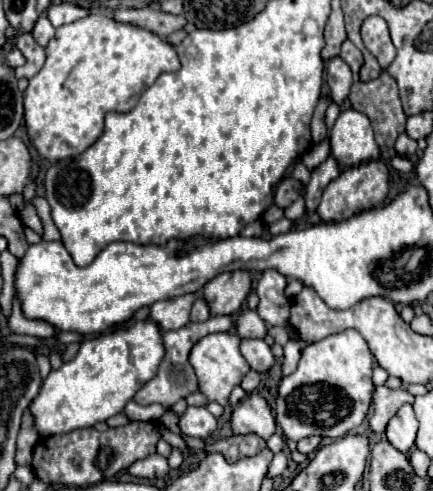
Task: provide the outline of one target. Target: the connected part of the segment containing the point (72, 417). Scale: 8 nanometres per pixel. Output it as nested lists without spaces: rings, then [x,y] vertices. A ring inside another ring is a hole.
[[[148,320],[136,322],[128,330],[108,332],[98,338],[90,338],[90,340],[82,342],[78,354],[72,360],[64,362],[58,370],[52,370],[48,374],[48,378],[42,382],[38,396],[28,406],[28,412],[34,418],[34,428],[36,428],[38,436],[48,438],[48,436],[56,436],[56,434],[68,434],[68,432],[74,432],[80,428],[90,428],[98,422],[108,420],[110,416],[116,416],[118,412],[122,412],[124,404],[128,400],[132,400],[132,396],[156,374],[162,358],[164,358],[164,346],[162,346],[160,330],[154,322],[148,322]]]

